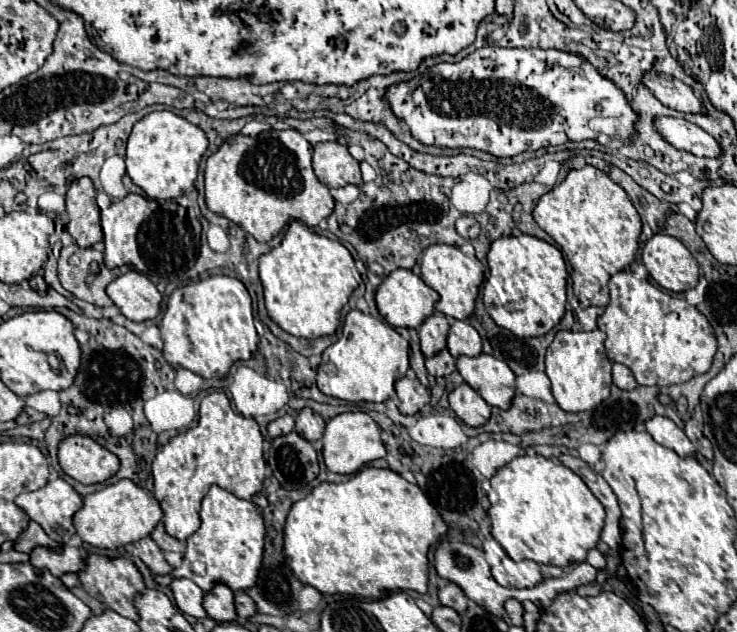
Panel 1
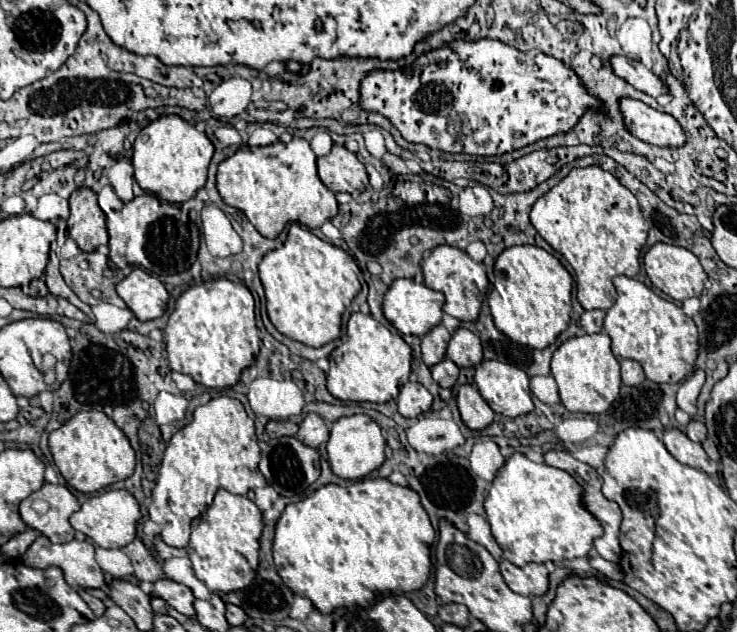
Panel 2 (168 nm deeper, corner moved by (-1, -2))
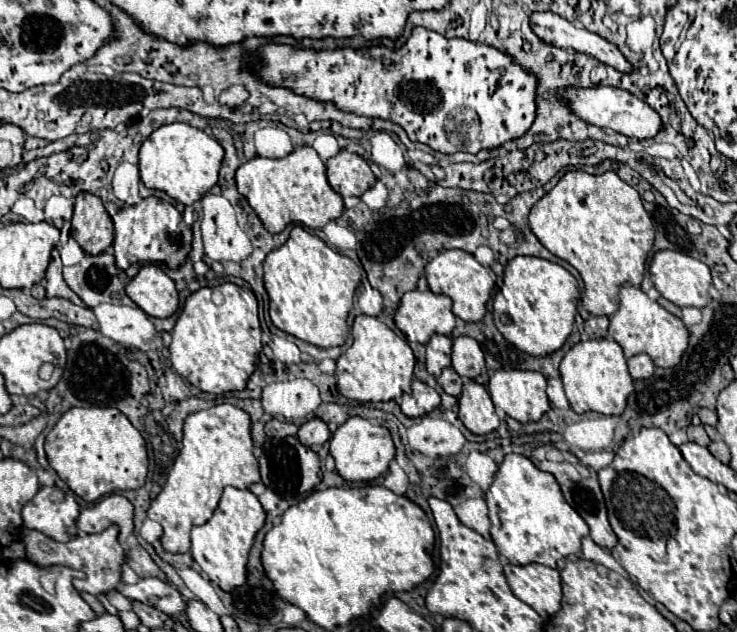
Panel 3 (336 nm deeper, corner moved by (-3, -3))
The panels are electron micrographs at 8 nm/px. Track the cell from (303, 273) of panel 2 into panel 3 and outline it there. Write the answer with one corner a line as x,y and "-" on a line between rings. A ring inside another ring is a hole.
297,225
291,229
287,243
265,257
263,269
269,315
277,329
317,347
337,347
345,343
349,335
347,315
361,281
359,267
353,259
327,247
317,235

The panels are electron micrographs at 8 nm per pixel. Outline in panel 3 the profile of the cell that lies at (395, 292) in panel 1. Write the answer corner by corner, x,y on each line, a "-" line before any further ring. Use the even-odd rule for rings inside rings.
407,291
395,311
395,325
407,341
417,343
427,343
435,333
449,335
455,327
451,299
431,291

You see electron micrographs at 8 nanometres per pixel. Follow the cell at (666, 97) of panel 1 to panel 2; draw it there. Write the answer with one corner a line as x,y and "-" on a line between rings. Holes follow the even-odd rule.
611,56
609,62
611,62
613,72
619,78
627,80
637,90
641,90
653,98
667,92
667,84
661,78
657,78
649,68
645,68
639,60
631,60
627,56

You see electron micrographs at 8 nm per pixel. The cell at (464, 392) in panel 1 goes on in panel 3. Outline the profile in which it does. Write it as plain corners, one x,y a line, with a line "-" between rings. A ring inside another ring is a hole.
471,379
463,381
463,391
459,397
459,419
475,435
485,435
499,427
499,417
487,389

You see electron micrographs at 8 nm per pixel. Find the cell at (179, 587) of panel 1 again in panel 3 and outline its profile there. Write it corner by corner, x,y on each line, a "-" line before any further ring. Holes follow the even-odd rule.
141,579
135,585
123,585
119,587
119,591
127,597
127,599
137,599
141,603
147,603
167,615
177,615
185,611
185,601
181,597
181,593
165,581
159,579

